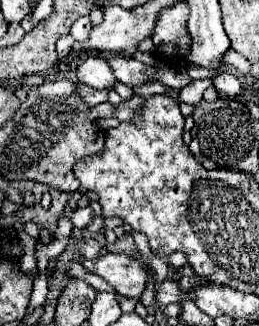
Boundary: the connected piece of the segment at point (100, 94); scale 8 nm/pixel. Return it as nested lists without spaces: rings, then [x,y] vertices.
[[[77,85],[77,95],[85,101],[85,103],[89,103],[91,107],[93,105],[99,105],[99,103],[105,103],[107,101],[107,97],[109,97],[109,89],[93,89],[93,87],[87,87],[87,85]]]

